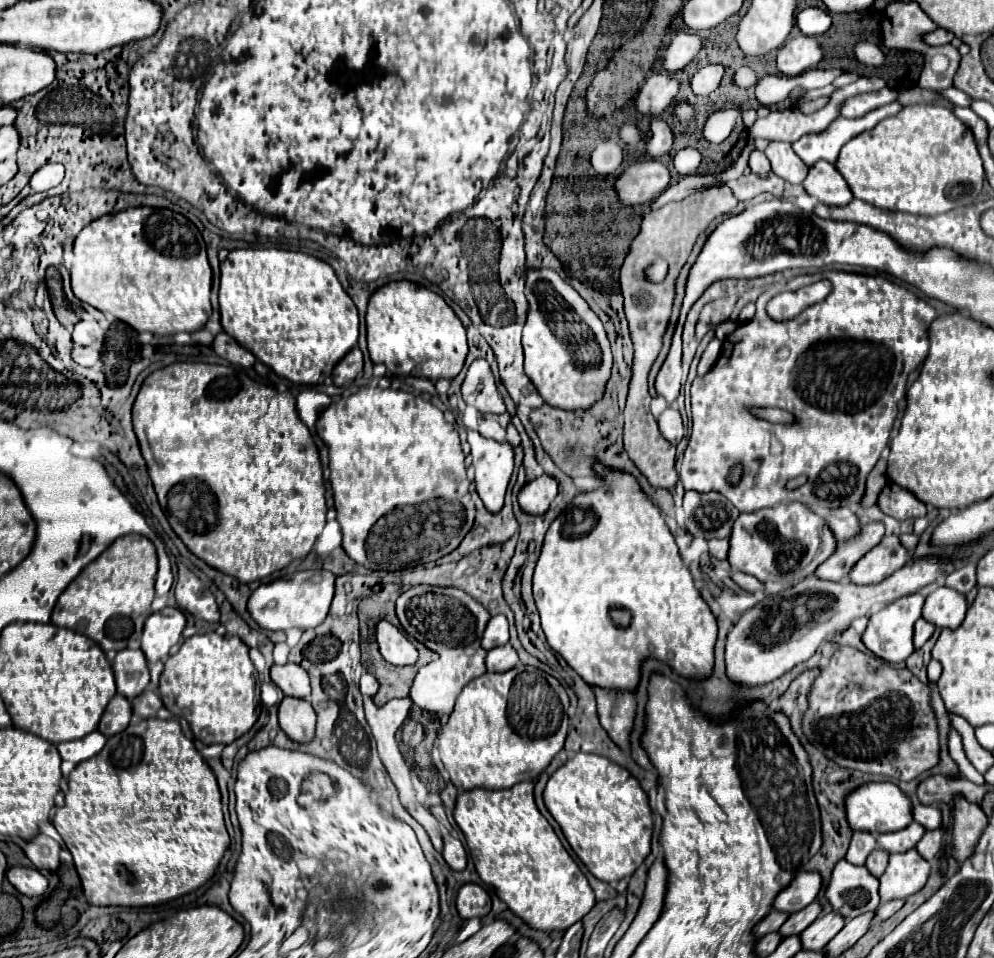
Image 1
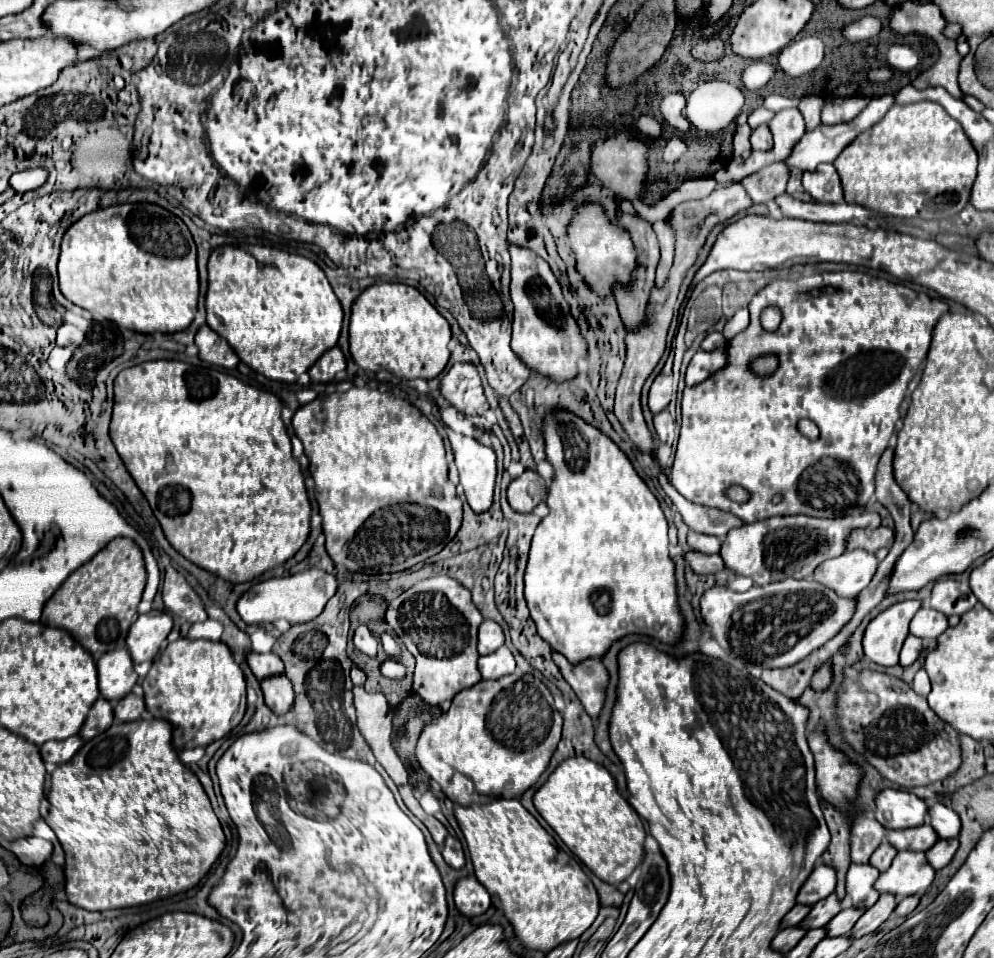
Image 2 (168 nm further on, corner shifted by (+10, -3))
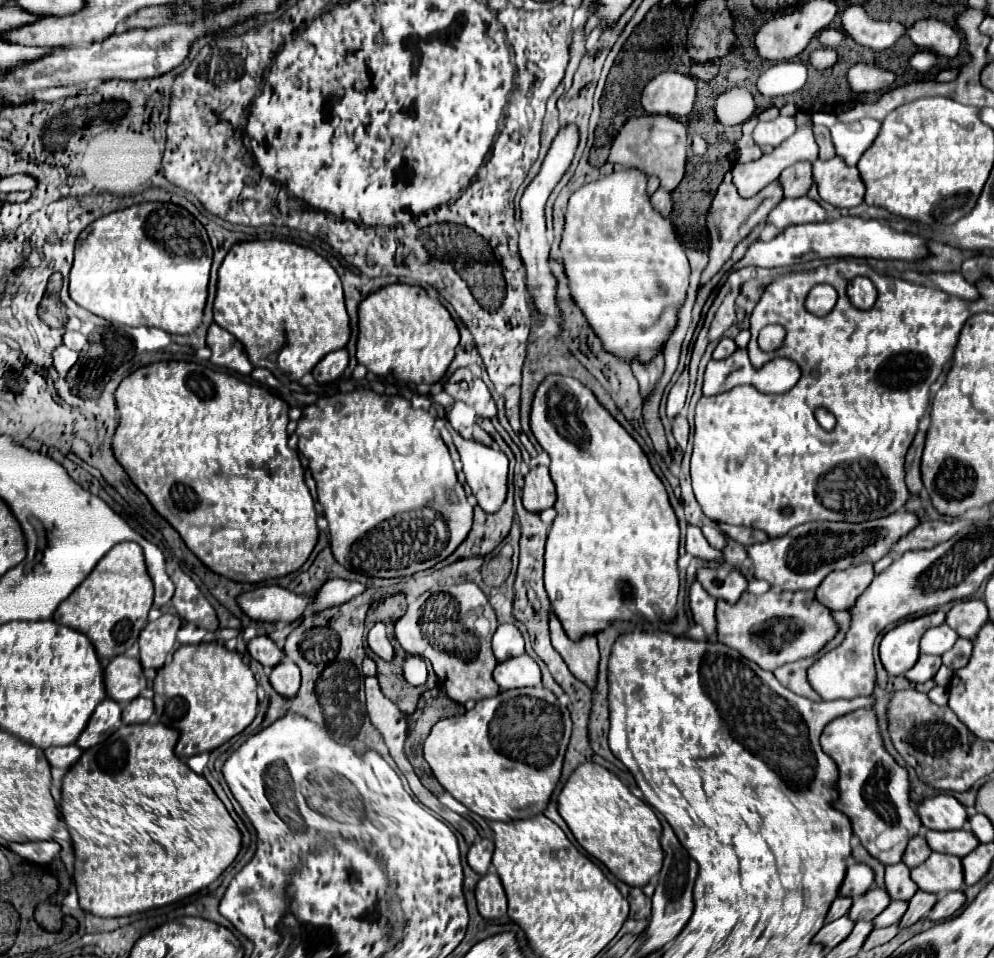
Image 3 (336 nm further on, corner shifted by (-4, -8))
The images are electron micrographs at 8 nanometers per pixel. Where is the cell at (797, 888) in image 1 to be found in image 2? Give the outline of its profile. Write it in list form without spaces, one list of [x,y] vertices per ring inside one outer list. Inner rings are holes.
[[[817,863],[813,873],[799,889],[797,903],[813,905],[819,899],[825,899],[829,893],[833,893],[833,889],[835,889],[835,871],[831,867],[825,867],[823,863]]]

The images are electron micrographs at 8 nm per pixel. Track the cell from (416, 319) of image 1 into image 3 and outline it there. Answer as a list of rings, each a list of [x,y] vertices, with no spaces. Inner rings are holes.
[[[391,284],[369,294],[359,304],[359,338],[357,362],[365,364],[367,372],[385,378],[387,374],[404,383],[439,382],[459,344],[459,330],[447,308],[431,298],[423,288],[409,284]]]

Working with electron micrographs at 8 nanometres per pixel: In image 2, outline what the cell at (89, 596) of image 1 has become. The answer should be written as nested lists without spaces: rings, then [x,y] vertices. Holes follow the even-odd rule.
[[[117,537],[113,539],[103,551],[99,551],[89,563],[81,565],[69,579],[55,591],[53,599],[43,609],[41,623],[47,627],[59,627],[65,629],[77,639],[95,659],[101,657],[107,651],[117,649],[117,641],[123,639],[131,627],[131,623],[137,617],[137,605],[141,601],[141,593],[145,589],[145,561],[139,545],[129,537]]]

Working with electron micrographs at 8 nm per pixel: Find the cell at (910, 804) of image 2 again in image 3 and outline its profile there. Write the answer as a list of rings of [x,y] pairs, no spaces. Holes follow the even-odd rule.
[[[949,794],[925,798],[919,806],[923,826],[931,830],[961,830],[967,824],[967,808]]]

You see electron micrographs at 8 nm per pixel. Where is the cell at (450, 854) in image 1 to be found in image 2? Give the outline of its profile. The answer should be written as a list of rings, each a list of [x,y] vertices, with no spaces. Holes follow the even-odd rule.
[[[447,837],[445,839],[445,847],[441,849],[441,855],[445,859],[445,863],[453,869],[463,869],[465,867],[465,853],[461,843],[455,837]]]

